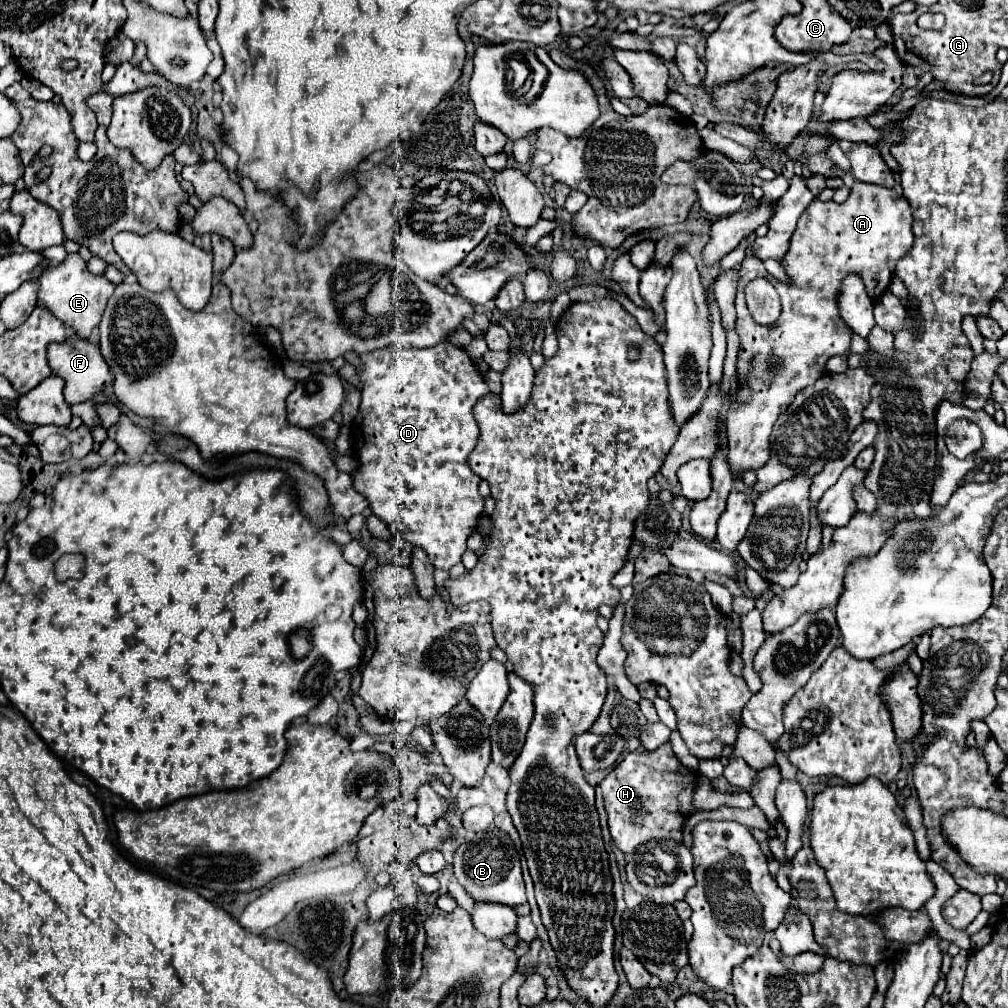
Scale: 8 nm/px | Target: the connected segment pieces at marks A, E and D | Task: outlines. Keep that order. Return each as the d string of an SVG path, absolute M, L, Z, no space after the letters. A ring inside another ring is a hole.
M854 182L850 196L844 204L836 202L820 202L814 200L810 208L800 216L798 228L790 238L790 248L786 256L782 258L782 266L786 272L786 278L792 286L786 282L780 282L772 278L766 270L762 260L756 256L746 256L742 262L742 268L738 272L738 290L736 290L736 332L740 336L740 352L738 352L738 382L740 388L736 392L734 402L728 408L728 418L726 418L726 434L728 434L728 464L730 470L736 478L742 478L746 470L756 472L766 464L770 458L770 432L776 422L776 418L792 404L794 396L814 384L824 368L830 356L834 354L848 354L850 348L850 330L842 324L840 312L838 312L838 292L840 292L840 282L848 274L858 274L862 276L862 282L866 284L866 292L874 298L882 296L892 280L894 266L898 258L902 258L906 252L910 252L910 246L914 244L914 234L912 234L912 212L910 204L906 198L890 188L880 188L876 184L864 184L864 182ZM754 278L768 278L772 286L776 288L780 300L782 300L782 314L776 324L772 326L762 326L752 320L746 300L744 300L744 286L754 280Z
M68 254L66 260L58 266L48 266L44 274L38 278L40 292L38 298L46 308L70 326L76 336L84 340L92 340L92 332L98 332L98 324L102 320L102 312L106 308L106 300L110 300L114 286L104 276L94 276L88 272L86 262L78 254Z
M450 342L426 350L390 346L362 354L356 376L362 384L362 402L350 426L360 460L352 476L354 488L368 500L372 514L386 522L396 536L422 548L434 568L450 570L460 562L466 538L474 532L478 516L484 510L484 498L478 494L480 476L470 470L466 458L480 434L472 408L490 388L466 350Z

